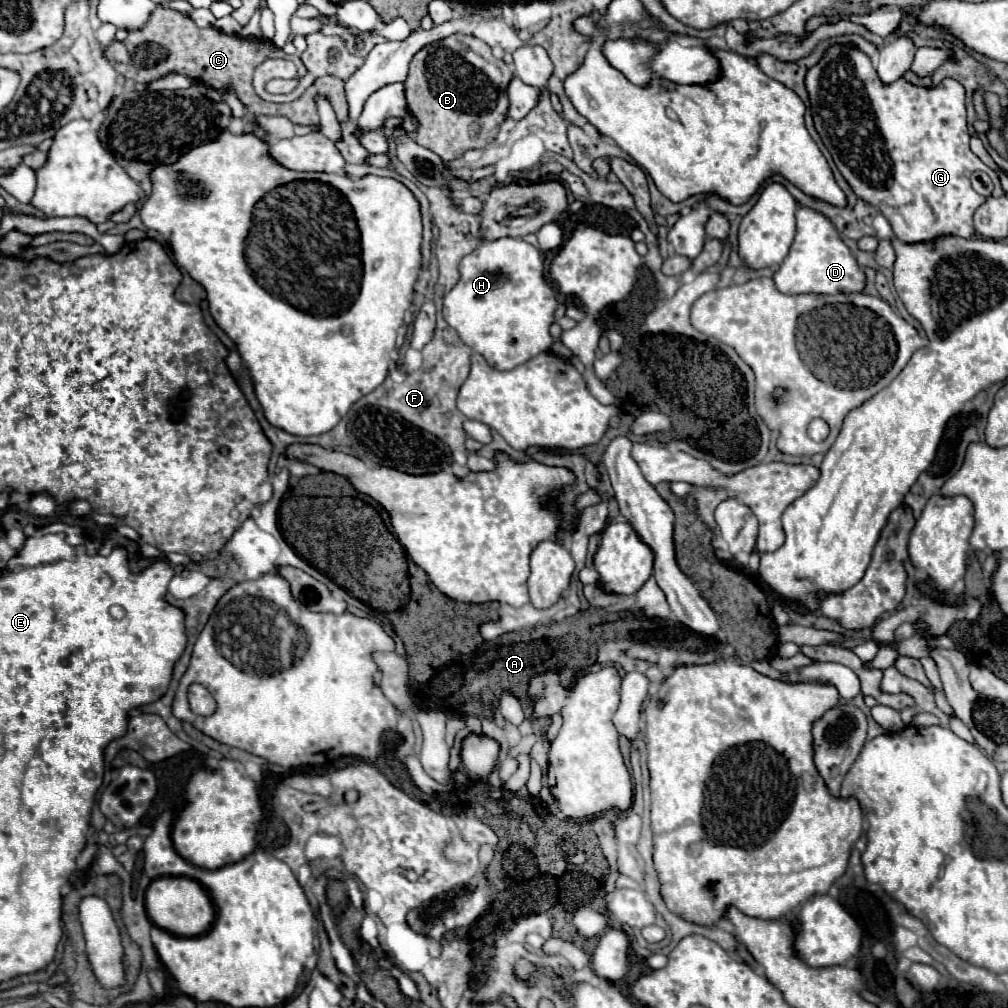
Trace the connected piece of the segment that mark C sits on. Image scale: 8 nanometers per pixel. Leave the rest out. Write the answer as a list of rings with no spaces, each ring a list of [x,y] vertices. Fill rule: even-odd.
[[[159,5],[143,29],[133,31],[129,35],[129,39],[123,43],[113,43],[105,51],[105,55],[107,55],[109,63],[125,79],[133,79],[135,83],[151,83],[169,73],[179,73],[179,75],[185,75],[195,83],[203,83],[219,93],[223,93],[227,87],[231,87],[235,91],[235,95],[239,97],[239,101],[247,107],[245,119],[249,123],[253,123],[253,119],[257,115],[283,115],[297,125],[319,125],[319,113],[317,113],[317,103],[315,103],[317,95],[323,95],[329,99],[329,103],[335,109],[337,119],[341,123],[347,121],[347,101],[345,101],[345,91],[341,87],[343,81],[339,77],[327,75],[327,77],[317,79],[303,93],[303,97],[297,99],[297,107],[281,107],[281,105],[265,103],[263,99],[257,97],[257,93],[251,87],[255,67],[269,57],[281,57],[281,59],[291,59],[297,65],[297,69],[303,73],[305,67],[303,67],[299,55],[283,53],[269,39],[263,39],[263,41],[261,39],[243,39],[241,35],[227,35],[227,33],[219,31],[217,27],[207,27],[205,35],[201,35],[201,29],[187,15],[183,15],[175,9],[169,9],[169,7]]]

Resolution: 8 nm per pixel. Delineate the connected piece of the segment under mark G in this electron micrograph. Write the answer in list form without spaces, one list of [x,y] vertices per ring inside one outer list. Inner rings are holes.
[[[831,47],[825,57],[809,69],[805,79],[815,129],[821,141],[829,149],[837,169],[851,185],[857,197],[875,205],[891,223],[893,233],[903,243],[935,241],[943,235],[973,237],[973,213],[981,207],[987,197],[981,197],[971,187],[971,175],[985,171],[993,181],[993,197],[1001,197],[1003,189],[997,175],[981,163],[969,149],[969,129],[965,113],[965,89],[945,79],[939,87],[923,89],[899,79],[891,85],[883,85],[871,65],[871,59],[853,47]]]

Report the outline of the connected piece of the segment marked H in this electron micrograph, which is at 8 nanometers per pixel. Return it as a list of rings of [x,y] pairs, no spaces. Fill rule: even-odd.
[[[503,237],[497,241],[485,241],[463,257],[459,263],[459,281],[443,299],[443,319],[459,333],[461,341],[475,353],[483,355],[493,369],[507,371],[523,365],[537,353],[551,349],[553,337],[549,327],[555,321],[557,303],[557,293],[545,279],[543,253],[519,237]]]

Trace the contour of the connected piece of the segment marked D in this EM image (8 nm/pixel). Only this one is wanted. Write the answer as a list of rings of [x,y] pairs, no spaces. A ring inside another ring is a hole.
[[[797,209],[797,231],[791,243],[789,255],[775,271],[773,281],[775,287],[785,295],[801,295],[801,293],[821,293],[821,295],[835,295],[835,293],[855,293],[863,291],[865,275],[857,267],[857,261],[849,247],[841,241],[833,223],[815,213],[811,209]]]

